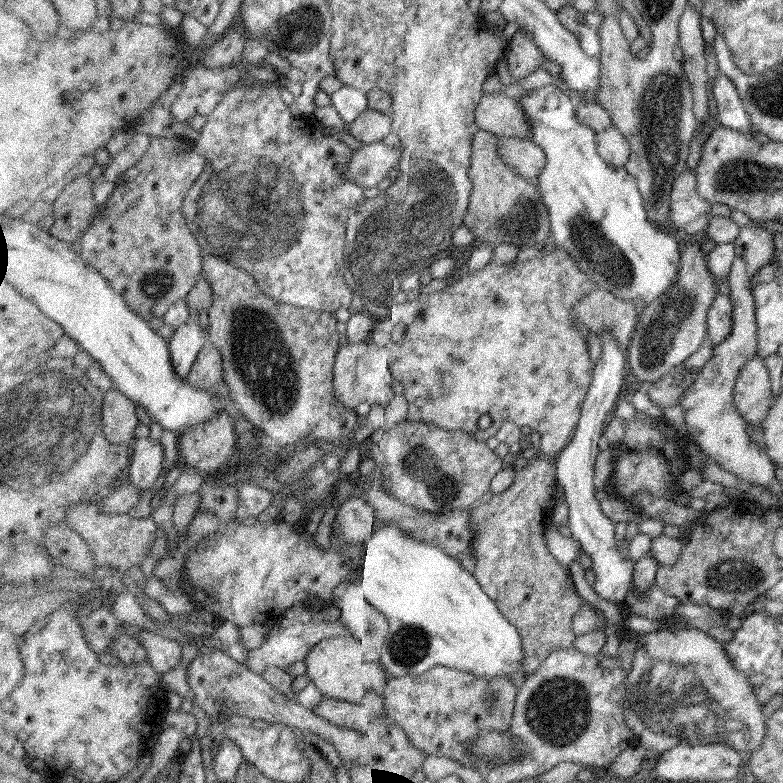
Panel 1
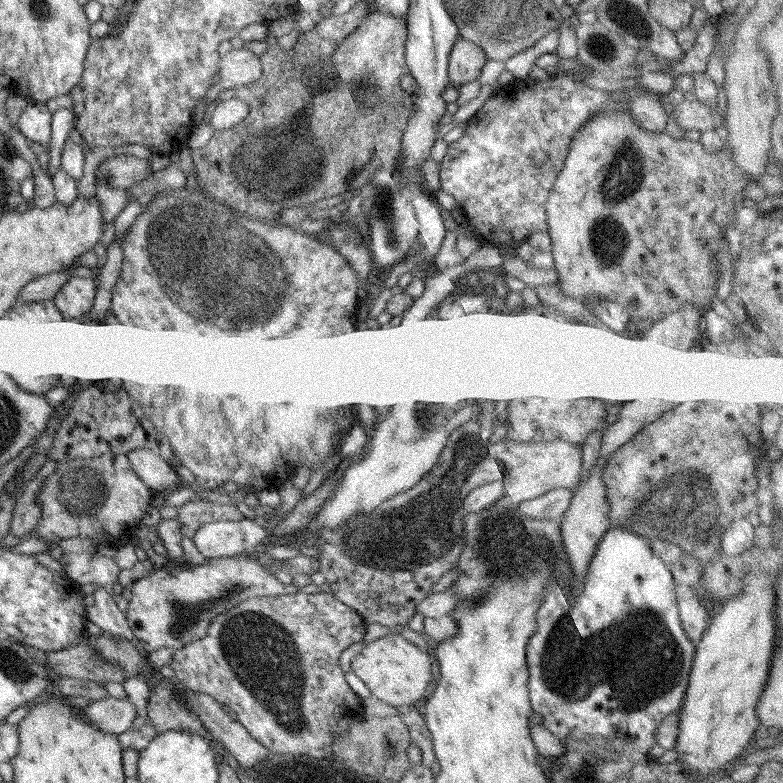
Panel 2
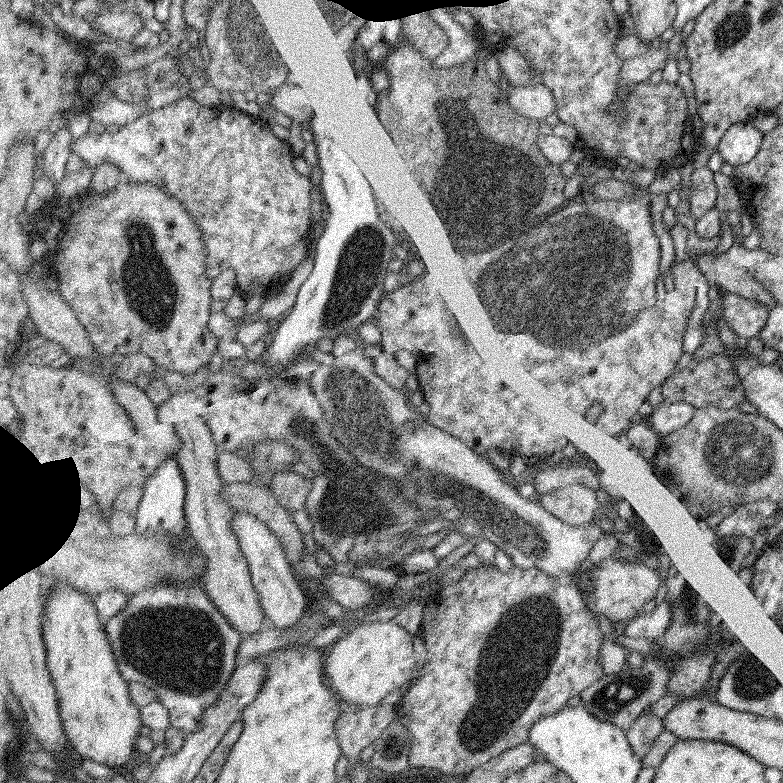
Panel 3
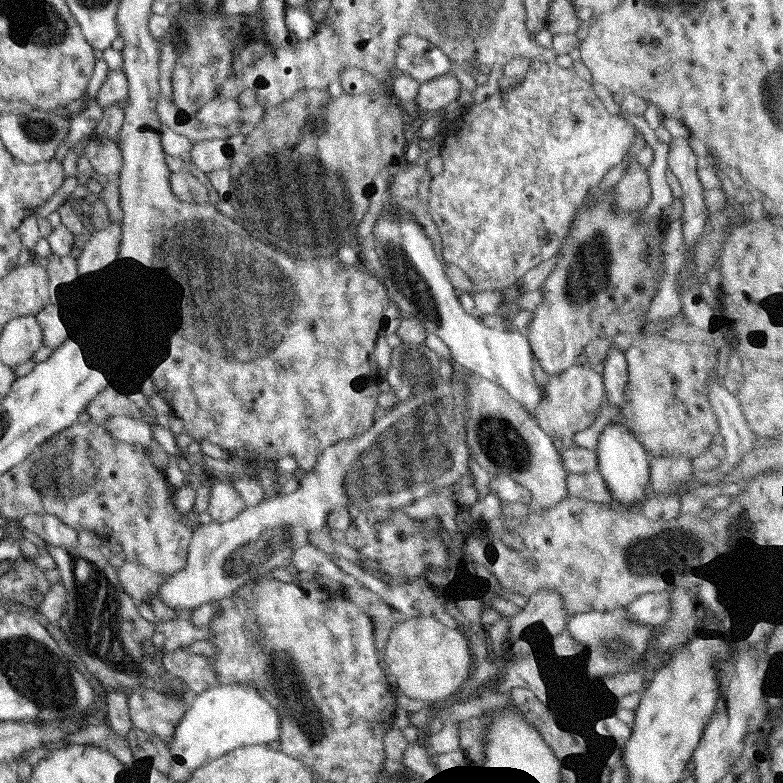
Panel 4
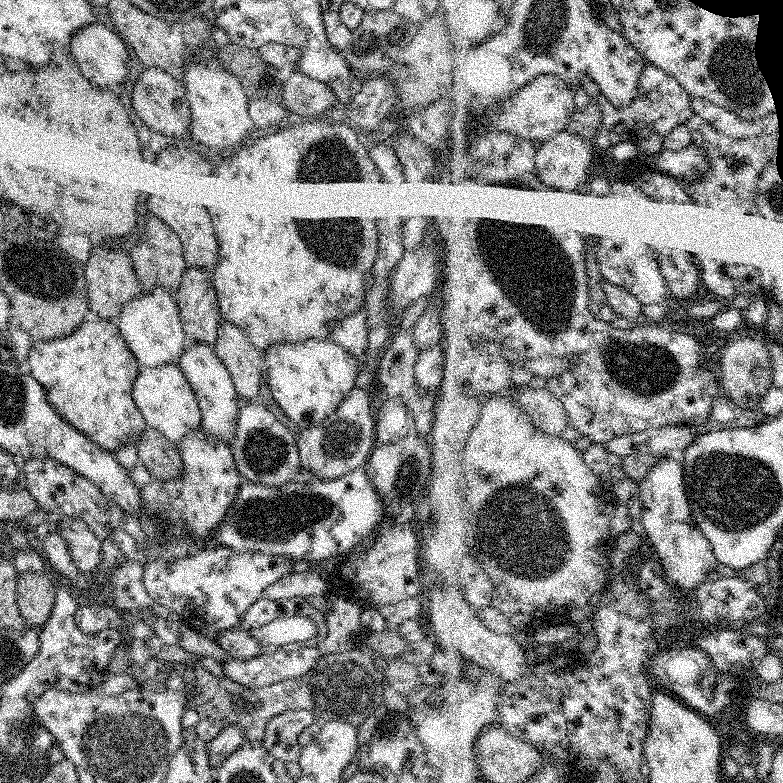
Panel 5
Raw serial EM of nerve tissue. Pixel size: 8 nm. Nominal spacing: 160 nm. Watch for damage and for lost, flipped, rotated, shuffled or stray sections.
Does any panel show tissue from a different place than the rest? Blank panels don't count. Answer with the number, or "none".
5

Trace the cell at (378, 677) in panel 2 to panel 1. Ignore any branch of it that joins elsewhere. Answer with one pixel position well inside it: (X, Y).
(345, 669)

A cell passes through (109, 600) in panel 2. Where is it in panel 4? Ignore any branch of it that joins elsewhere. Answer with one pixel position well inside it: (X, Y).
(178, 634)

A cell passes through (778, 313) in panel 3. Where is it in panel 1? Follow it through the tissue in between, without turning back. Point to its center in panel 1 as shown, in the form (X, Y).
(780, 303)

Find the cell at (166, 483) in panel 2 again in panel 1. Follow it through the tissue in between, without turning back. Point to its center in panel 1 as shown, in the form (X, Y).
(713, 424)

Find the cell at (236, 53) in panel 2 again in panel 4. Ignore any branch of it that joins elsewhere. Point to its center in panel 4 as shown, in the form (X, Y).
(221, 112)

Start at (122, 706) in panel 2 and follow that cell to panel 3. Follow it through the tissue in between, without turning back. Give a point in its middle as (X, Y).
(775, 744)

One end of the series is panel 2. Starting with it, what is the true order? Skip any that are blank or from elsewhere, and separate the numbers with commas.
2, 3, 4, 1

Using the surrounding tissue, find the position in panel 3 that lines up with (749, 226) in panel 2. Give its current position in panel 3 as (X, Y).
(1, 264)

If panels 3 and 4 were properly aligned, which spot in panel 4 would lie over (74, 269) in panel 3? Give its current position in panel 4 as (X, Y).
(667, 247)

